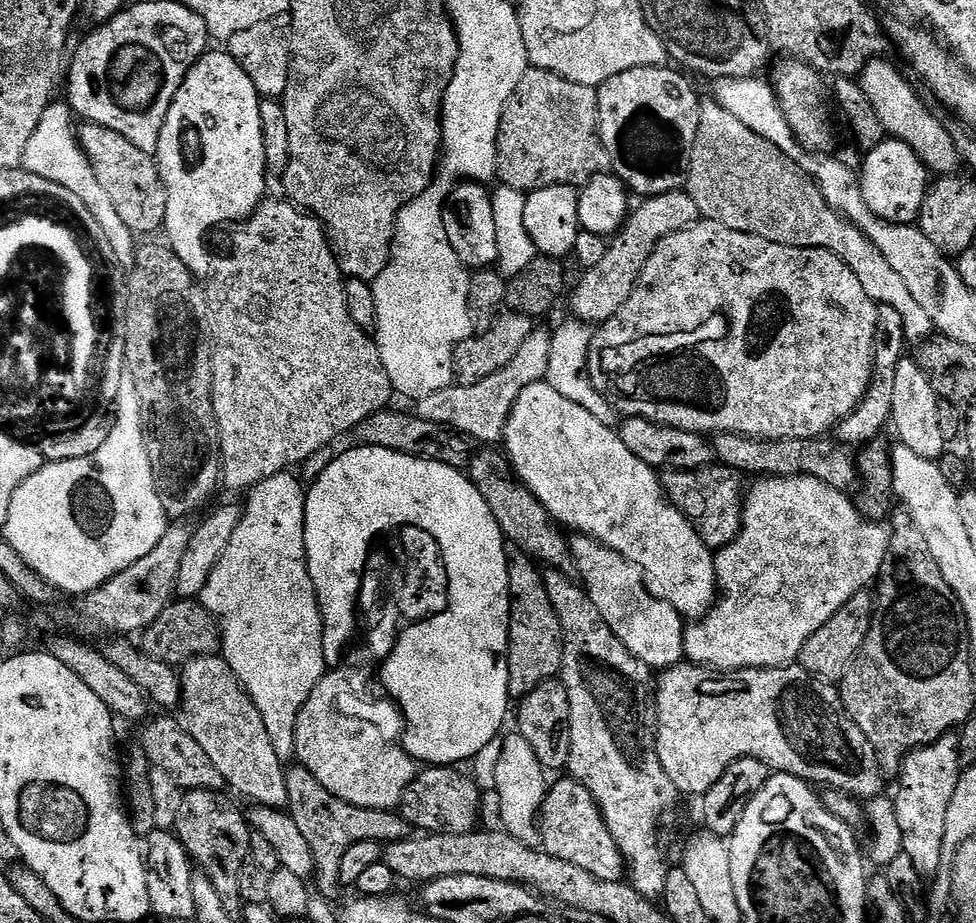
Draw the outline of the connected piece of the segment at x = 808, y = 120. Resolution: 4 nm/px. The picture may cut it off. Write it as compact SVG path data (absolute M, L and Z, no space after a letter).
M784 58L784 61L774 68L771 69L773 72L772 76L770 75L770 83L776 91L776 100L786 114L786 122L790 122L790 130L794 130L796 141L810 152L831 153L836 132L832 129L834 100L830 95L829 81L818 69L811 68L809 64L795 58Z

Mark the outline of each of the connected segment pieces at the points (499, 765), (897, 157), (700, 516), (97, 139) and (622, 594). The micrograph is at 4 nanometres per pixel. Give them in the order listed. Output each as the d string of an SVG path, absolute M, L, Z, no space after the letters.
M519 732L503 737L503 744L494 768L494 784L500 804L500 818L503 829L512 836L524 841L529 847L541 845L538 829L539 813L548 793L546 770L541 766L537 755L526 738Z
M885 138L863 159L864 172L859 173L859 178L866 206L870 206L875 216L891 224L916 224L930 183L930 173L918 154L906 142Z
M719 462L694 470L668 470L663 473L662 483L664 494L691 524L696 527L696 533L706 542L706 546L713 550L725 548L736 535L740 533L740 523L744 517L744 497L746 495L745 477L733 468L727 468Z
M81 123L78 128L78 139L82 150L88 155L94 178L98 178L98 183L102 185L102 190L106 190L110 202L114 202L114 210L118 210L122 222L130 226L133 234L159 233L166 218L168 195L155 159L149 153L138 150L134 142L122 138L122 134L101 124Z
M576 534L571 537L572 562L578 575L579 583L587 592L590 602L598 606L598 614L614 630L614 634L649 668L663 670L672 668L685 659L684 629L686 621L680 615L675 603L659 600L644 585L645 573L630 563L625 556L600 544L593 536Z

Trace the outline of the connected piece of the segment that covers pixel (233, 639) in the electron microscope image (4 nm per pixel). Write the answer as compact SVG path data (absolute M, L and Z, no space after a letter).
M291 471L279 472L270 478L266 478L262 483L255 484L250 489L249 496L252 497L249 498L248 504L245 503L243 505L244 516L240 519L238 530L234 530L234 538L230 538L226 550L214 566L206 589L206 597L208 596L206 607L213 616L218 618L220 625L222 657L240 680L241 686L248 692L248 696L253 700L254 706L258 708L258 713L262 716L266 731L270 736L271 742L273 742L274 750L277 751L278 758L283 762L291 761L296 755L296 723L298 722L298 714L302 710L306 698L310 698L310 694L318 686L320 679L326 674L326 667L324 668L324 655L326 655L324 623L320 617L320 607L318 606L316 591L314 590L314 582L310 582L308 563L306 562L306 546L304 545L304 497L306 488L305 485L300 485L292 475Z

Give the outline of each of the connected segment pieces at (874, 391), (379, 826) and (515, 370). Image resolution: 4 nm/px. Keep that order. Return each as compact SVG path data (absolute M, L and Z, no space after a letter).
M879 305L876 310L876 358L872 382L868 393L860 405L854 409L845 420L841 420L834 429L834 436L839 443L849 446L863 446L877 439L885 427L889 427L892 411L894 410L894 374L898 370L898 362L905 359L906 341L902 314L894 310L894 306Z
M296 762L291 767L284 773L286 788L289 790L287 811L291 812L294 822L298 822L298 831L310 845L310 854L314 854L314 880L318 883L337 883L342 854L346 854L354 842L391 842L403 840L409 835L410 825L404 821L399 811L363 808L342 802L342 798L330 794L330 790L326 790L326 786L322 786L322 782L318 782L318 778L314 778L314 774L310 774L310 770L306 770L303 764Z
M534 330L530 338L522 342L522 350L518 350L518 354L514 354L514 358L509 364L502 366L498 374L490 374L490 378L482 378L482 382L477 384L457 383L446 390L438 390L430 394L430 398L419 400L414 408L415 415L426 418L426 422L445 424L452 431L481 445L499 445L503 441L508 419L514 410L514 402L518 402L522 390L526 390L526 386L541 383L547 377L551 349L552 332Z

